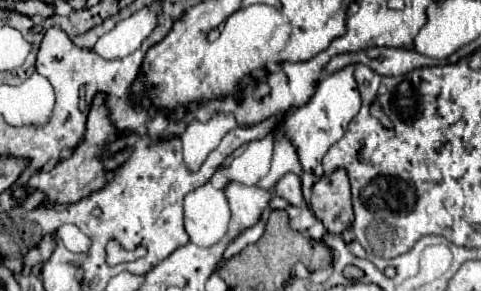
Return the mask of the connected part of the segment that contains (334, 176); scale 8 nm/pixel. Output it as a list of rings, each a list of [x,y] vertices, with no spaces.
[[[337,168],[335,172],[319,178],[313,184],[311,208],[313,214],[323,222],[327,232],[341,234],[345,228],[351,226],[351,188],[345,168]]]

